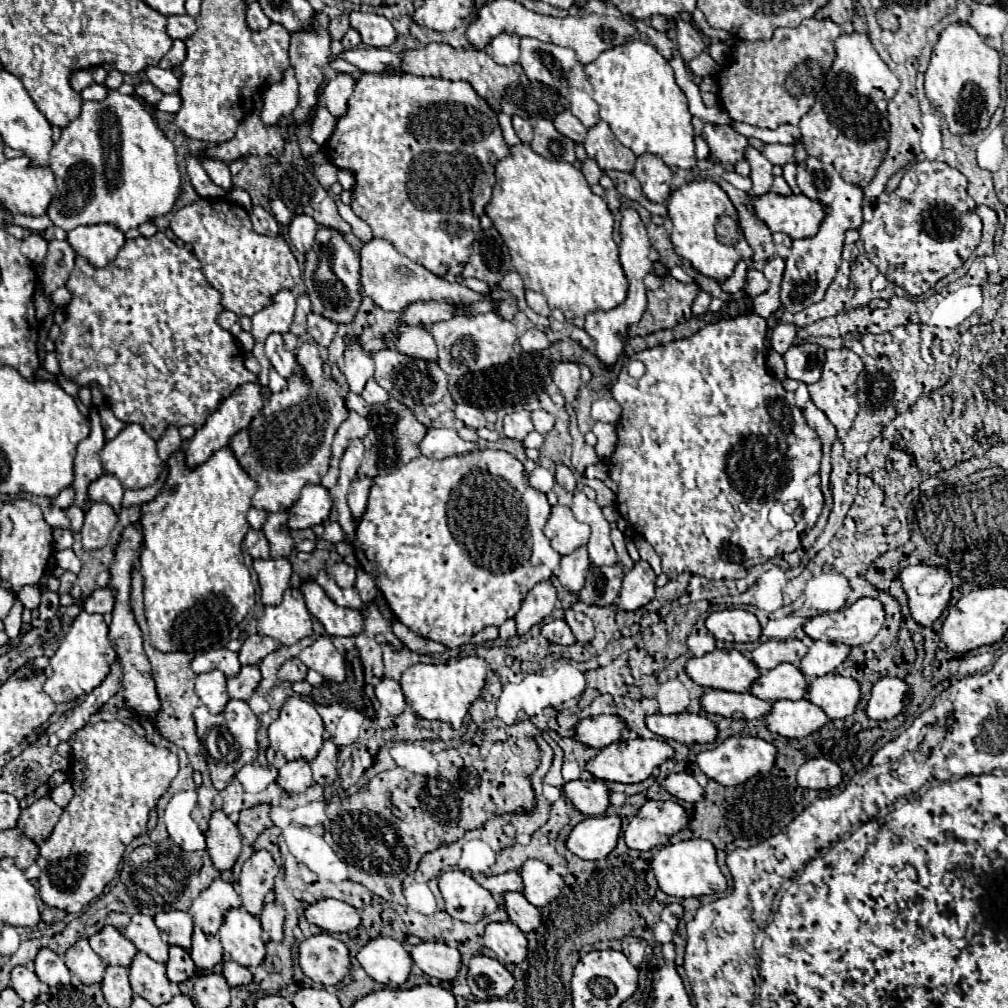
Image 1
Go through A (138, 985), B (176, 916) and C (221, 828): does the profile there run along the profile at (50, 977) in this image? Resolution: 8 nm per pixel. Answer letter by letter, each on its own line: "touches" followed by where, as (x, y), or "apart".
A: apart
B: apart
C: apart

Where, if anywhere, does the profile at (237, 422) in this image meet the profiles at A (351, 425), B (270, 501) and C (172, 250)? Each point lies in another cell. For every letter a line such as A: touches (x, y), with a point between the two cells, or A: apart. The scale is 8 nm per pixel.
A: apart
B: touches (238, 431)
C: touches (224, 399)

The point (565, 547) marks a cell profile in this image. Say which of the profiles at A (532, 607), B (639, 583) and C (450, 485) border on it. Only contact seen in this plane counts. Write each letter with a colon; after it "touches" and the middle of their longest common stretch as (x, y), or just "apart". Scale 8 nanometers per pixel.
A: apart
B: apart
C: touches (547, 537)

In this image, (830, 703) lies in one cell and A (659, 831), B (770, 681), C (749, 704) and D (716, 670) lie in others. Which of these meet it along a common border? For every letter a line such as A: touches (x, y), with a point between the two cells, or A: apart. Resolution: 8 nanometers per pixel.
A: apart
B: touches (806, 688)
C: apart
D: apart

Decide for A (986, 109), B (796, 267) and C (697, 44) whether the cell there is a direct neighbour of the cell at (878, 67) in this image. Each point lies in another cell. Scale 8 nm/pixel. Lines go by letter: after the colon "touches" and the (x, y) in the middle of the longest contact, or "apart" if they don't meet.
A: apart
B: touches (837, 170)
C: apart

